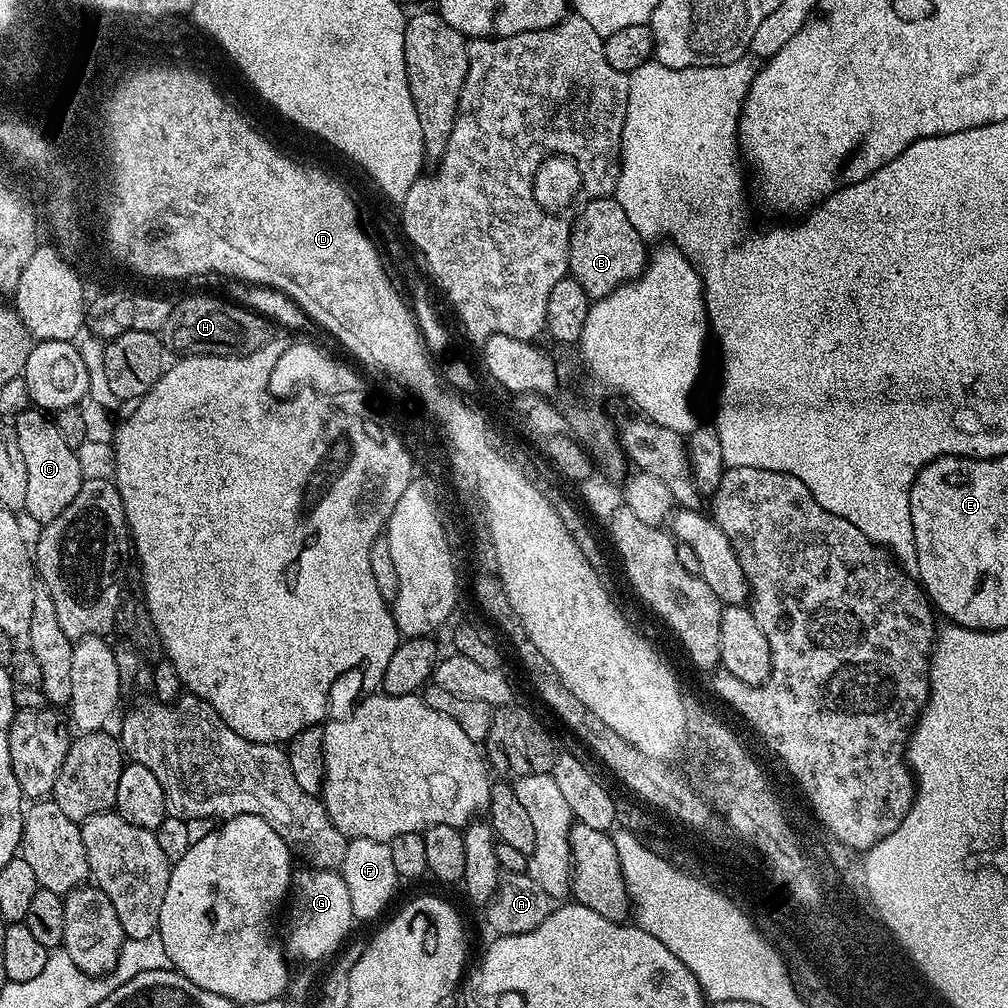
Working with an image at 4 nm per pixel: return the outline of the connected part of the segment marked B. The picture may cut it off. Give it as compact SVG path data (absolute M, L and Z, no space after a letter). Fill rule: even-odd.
M612 196L591 200L590 203L583 205L582 212L584 217L577 224L575 221L572 228L572 239L568 246L568 270L574 279L582 282L589 301L601 300L618 286L628 283L629 280L635 280L644 271L650 252L647 247L644 249L645 238L638 234L638 230L634 230L634 226L630 226L626 210L622 210L622 206L618 206L618 202Z

